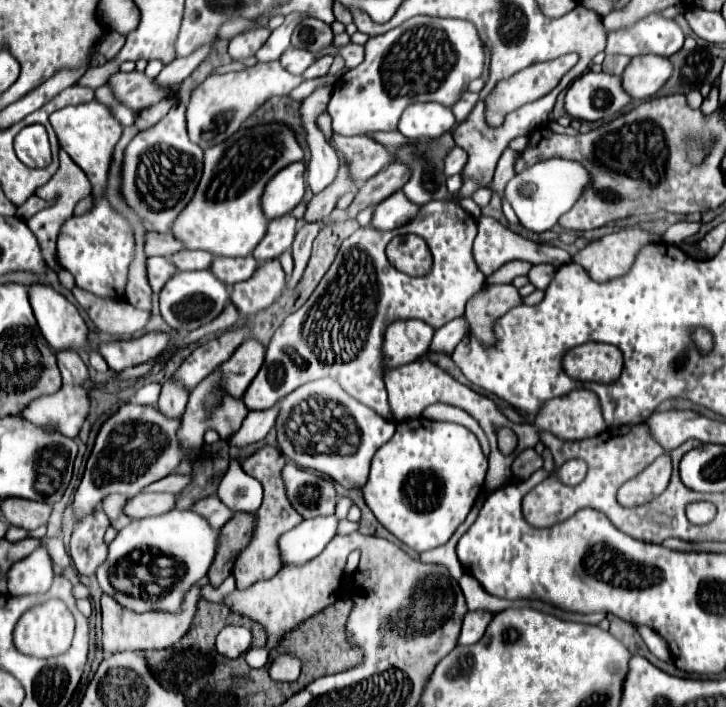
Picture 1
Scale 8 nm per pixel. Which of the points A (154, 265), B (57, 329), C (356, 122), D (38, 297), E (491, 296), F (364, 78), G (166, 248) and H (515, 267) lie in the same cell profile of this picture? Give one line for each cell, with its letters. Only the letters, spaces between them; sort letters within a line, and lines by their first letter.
A
B D
C F
E
G
H

